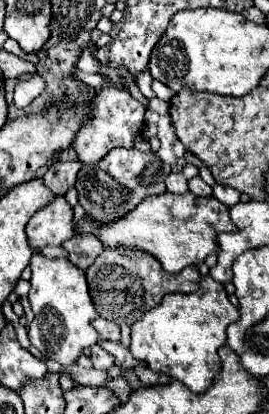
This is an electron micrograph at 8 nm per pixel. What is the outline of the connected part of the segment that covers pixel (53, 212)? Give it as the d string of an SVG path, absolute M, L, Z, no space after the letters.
M57 195L27 223L29 243L37 251L47 245L61 245L73 235L73 207L65 201L63 195Z

